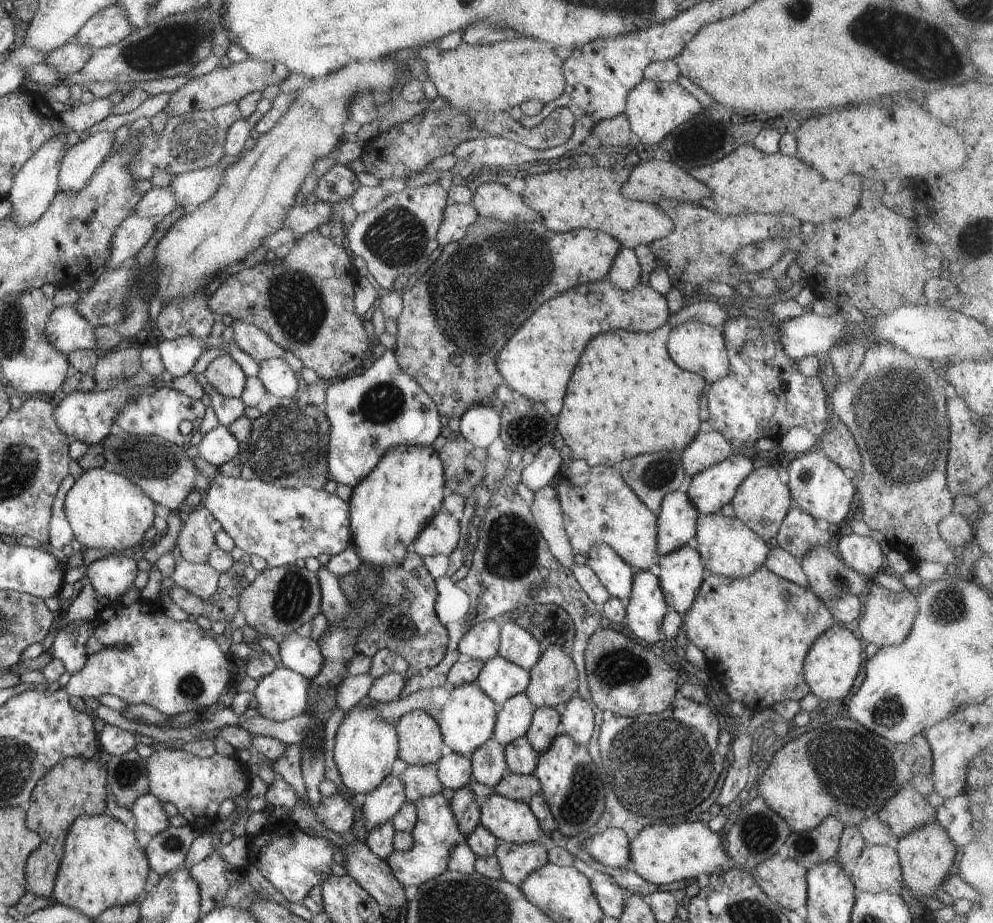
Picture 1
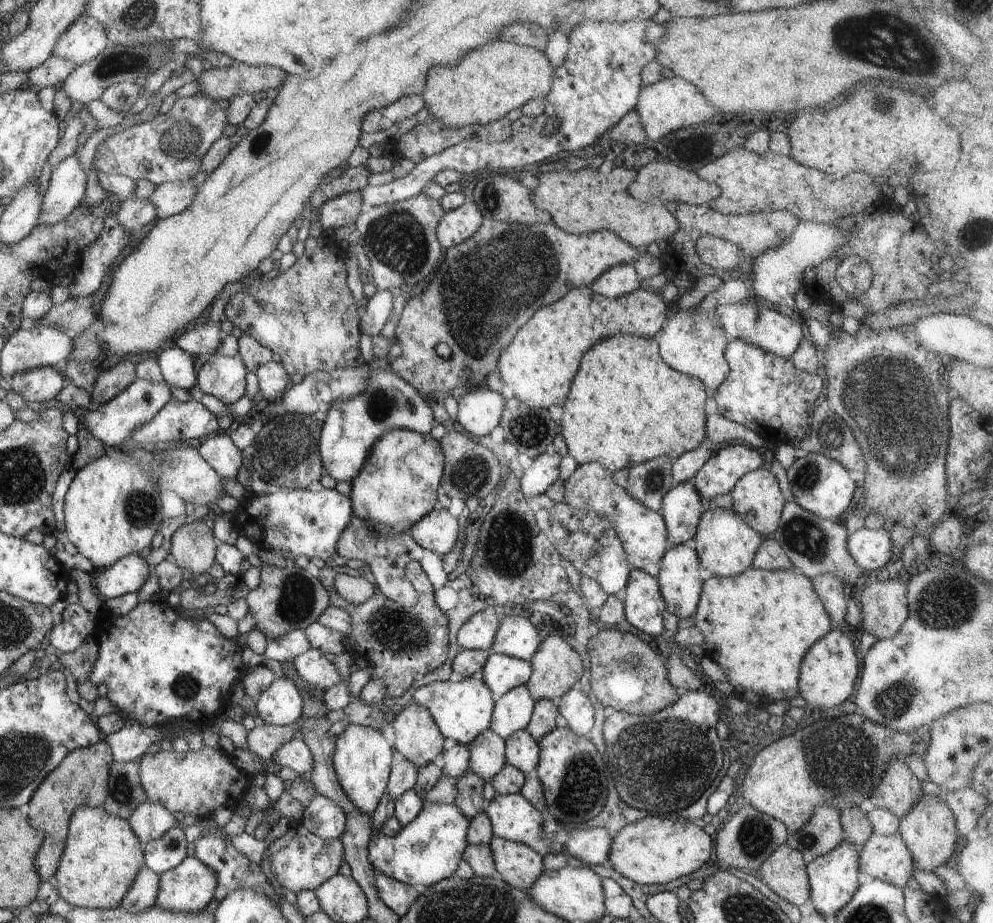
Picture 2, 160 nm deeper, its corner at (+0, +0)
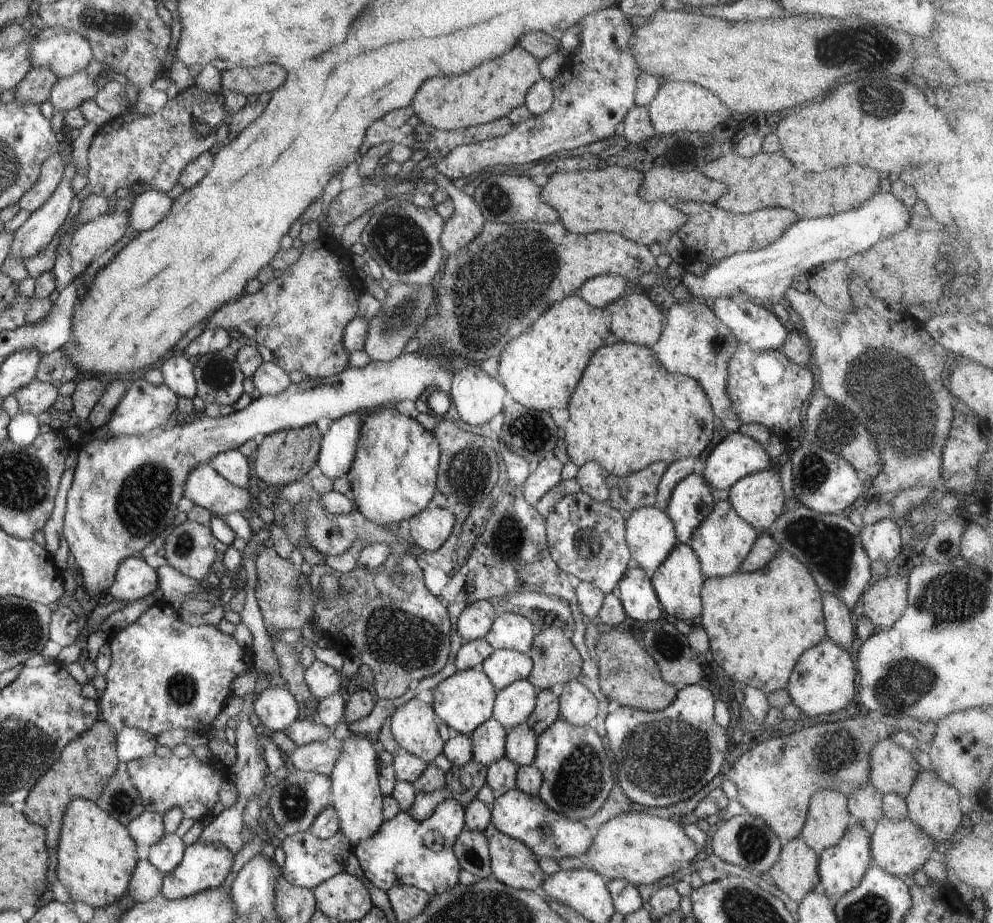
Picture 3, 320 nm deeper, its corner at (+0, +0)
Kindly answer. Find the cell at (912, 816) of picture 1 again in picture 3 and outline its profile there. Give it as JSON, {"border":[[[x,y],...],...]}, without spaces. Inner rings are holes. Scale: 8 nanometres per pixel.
{"border":[[[882,740],[872,748],[870,784],[883,796],[898,794],[906,798],[921,770],[917,759],[906,748],[890,740]]]}

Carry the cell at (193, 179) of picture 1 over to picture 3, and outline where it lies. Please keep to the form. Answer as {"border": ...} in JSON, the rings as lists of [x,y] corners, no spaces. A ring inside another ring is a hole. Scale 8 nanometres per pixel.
{"border":[[[151,189],[136,195],[135,202],[132,202],[130,210],[127,211],[130,231],[134,230],[138,234],[150,230],[170,214],[172,204],[174,200],[162,190]]]}

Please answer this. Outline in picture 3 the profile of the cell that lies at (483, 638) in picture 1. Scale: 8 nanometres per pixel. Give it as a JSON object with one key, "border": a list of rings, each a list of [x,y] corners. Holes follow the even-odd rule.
{"border":[[[477,600],[458,615],[456,630],[467,641],[484,639],[498,615],[498,610],[494,610],[488,600]]]}

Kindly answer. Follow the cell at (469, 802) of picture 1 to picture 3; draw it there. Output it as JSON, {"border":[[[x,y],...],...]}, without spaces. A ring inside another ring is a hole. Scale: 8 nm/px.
{"border":[[[473,758],[464,766],[451,766],[445,774],[445,788],[450,796],[465,807],[486,784],[486,775],[487,766]]]}

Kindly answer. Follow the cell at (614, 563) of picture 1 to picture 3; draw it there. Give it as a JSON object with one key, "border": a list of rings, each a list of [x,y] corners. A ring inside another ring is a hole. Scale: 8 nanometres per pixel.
{"border":[[[579,491],[567,494],[551,509],[545,518],[547,545],[552,560],[566,573],[574,574],[581,581],[593,584],[602,592],[616,592],[618,581],[628,568],[632,558],[625,533],[627,516],[621,510],[608,506],[605,502],[594,500],[588,493]]]}

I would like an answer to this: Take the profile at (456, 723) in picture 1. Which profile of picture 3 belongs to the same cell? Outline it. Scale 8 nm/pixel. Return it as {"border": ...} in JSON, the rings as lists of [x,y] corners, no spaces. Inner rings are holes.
{"border":[[[468,669],[456,671],[433,688],[434,712],[448,728],[460,734],[469,735],[483,722],[493,716],[493,706],[497,690],[484,671]]]}

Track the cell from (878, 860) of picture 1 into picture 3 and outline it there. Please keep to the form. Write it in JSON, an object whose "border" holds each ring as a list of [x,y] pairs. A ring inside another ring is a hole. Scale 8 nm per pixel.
{"border":[[[883,817],[876,824],[874,832],[870,834],[872,864],[901,879],[905,876],[912,876],[921,870],[930,859],[930,854],[937,847],[938,845],[934,844],[934,840],[930,840],[930,836],[926,836],[926,832],[922,832],[922,828],[912,824],[908,817],[902,822],[892,822],[892,820]]]}

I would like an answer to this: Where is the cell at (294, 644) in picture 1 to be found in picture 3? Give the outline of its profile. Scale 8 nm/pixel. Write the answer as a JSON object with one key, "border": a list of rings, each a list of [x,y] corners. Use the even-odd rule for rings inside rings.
{"border":[[[316,659],[308,669],[304,671],[304,680],[311,694],[318,700],[342,693],[342,675],[339,670]]]}

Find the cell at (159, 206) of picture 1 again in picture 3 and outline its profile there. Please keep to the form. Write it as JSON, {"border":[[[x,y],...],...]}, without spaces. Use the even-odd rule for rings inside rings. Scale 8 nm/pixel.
{"border":[[[128,212],[106,214],[83,224],[74,232],[69,252],[73,260],[89,266],[102,252],[110,250],[130,231]]]}

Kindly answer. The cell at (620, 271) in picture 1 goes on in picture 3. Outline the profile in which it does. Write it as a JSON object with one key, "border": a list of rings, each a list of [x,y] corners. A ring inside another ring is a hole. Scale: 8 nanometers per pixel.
{"border":[[[615,274],[600,275],[587,280],[575,294],[582,297],[594,308],[604,308],[607,304],[624,295],[628,280]]]}

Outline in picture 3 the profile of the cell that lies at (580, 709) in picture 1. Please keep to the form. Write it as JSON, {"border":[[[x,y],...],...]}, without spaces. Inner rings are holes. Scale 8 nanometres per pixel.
{"border":[[[576,679],[569,680],[559,696],[562,718],[573,725],[594,724],[598,714],[598,699]]]}

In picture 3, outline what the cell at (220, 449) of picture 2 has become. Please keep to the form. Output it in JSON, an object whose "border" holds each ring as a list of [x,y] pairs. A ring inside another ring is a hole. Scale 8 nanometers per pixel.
{"border":[[[237,450],[220,452],[220,454],[210,460],[209,464],[231,484],[242,489],[250,486],[252,479],[248,460]]]}

